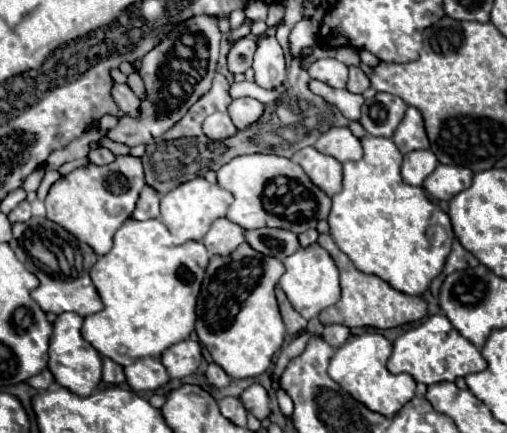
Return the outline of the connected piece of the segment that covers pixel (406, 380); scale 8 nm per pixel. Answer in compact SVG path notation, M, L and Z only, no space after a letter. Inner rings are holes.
M363 333L357 337L351 335L347 343L341 345L333 355L329 363L329 375L371 411L385 417L395 417L399 409L415 397L415 379L407 373L389 373L389 369L385 367L385 363L389 361L389 351L393 351L393 345L381 333Z

